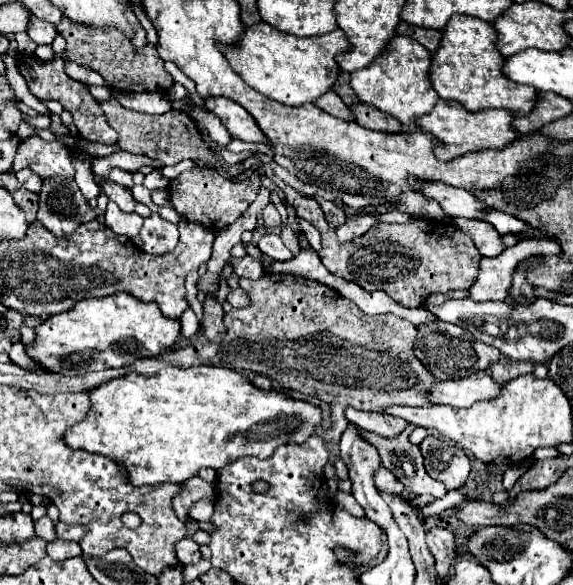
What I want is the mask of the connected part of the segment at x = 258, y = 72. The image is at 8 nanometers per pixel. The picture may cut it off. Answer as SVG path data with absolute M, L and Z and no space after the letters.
M258 23L246 27L242 39L234 47L224 47L222 53L226 53L230 65L252 89L284 105L302 107L306 103L314 103L326 91L332 91L340 75L336 57L340 53L348 53L350 47L352 45L346 41L346 33L342 33L342 29L322 37L296 37L280 29L272 29L268 23Z

